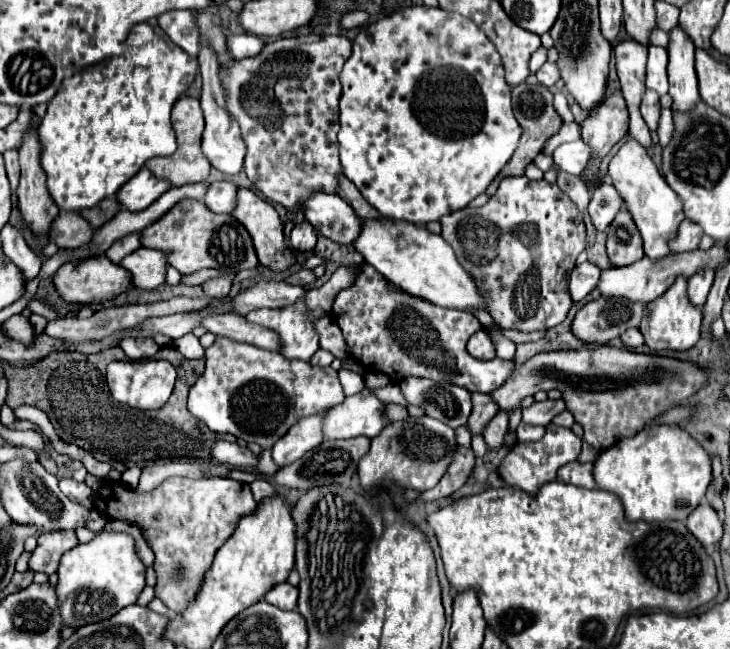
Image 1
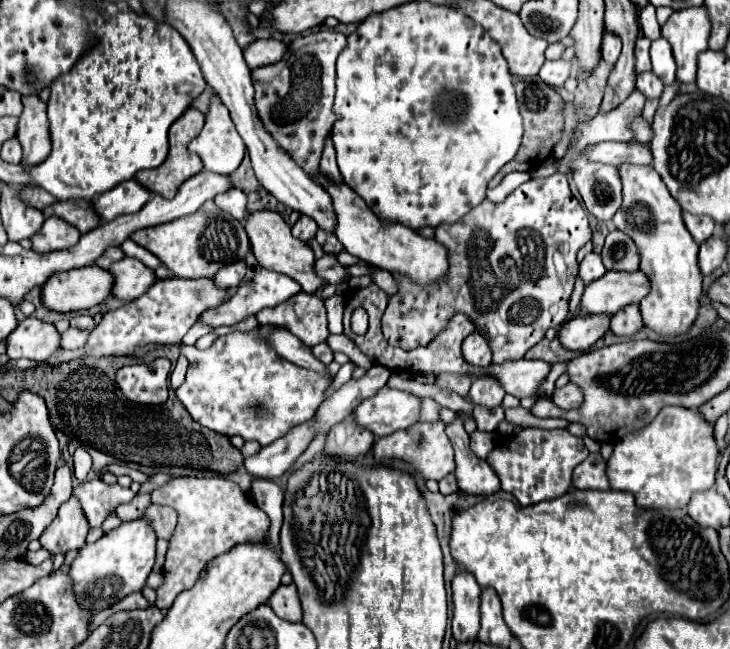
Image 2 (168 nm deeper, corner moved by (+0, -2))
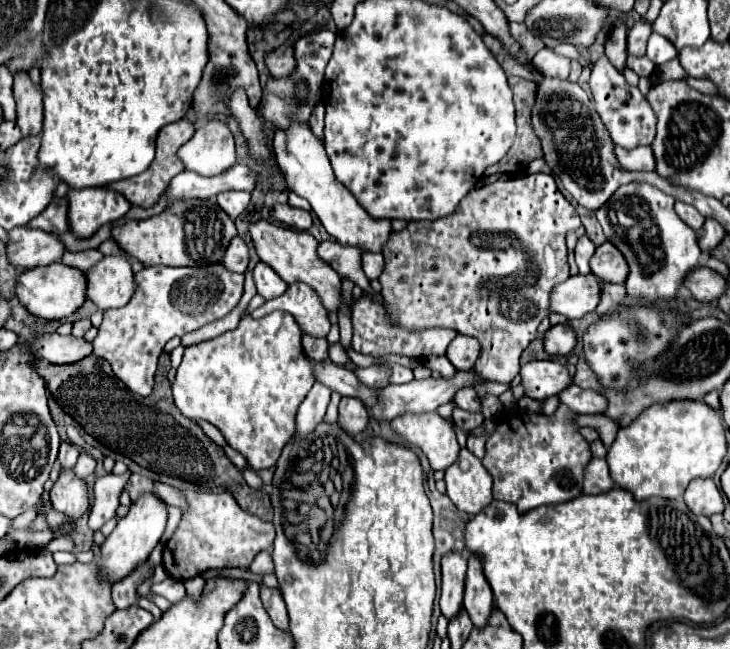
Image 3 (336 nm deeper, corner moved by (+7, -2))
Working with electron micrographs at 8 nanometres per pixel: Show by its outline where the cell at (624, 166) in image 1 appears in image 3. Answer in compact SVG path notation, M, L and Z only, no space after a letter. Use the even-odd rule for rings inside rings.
M629 183L619 187L613 197L595 211L607 241L611 241L627 259L627 293L639 295L643 301L675 297L685 275L699 265L701 249L697 247L697 233L675 215L673 203L673 197L653 185Z

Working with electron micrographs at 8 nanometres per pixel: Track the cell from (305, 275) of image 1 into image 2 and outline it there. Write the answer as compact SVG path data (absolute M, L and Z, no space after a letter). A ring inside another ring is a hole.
M328 253L316 261L314 271L316 271L316 275L320 275L320 279L324 279L326 283L334 283L334 285L342 279L348 279L346 269L336 261L334 255L328 255Z

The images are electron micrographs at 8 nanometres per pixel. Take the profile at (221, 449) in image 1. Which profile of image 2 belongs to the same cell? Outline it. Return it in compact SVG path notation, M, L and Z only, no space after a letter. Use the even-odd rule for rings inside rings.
M310 421L296 425L282 439L262 447L260 453L244 457L244 467L252 477L276 479L290 469L290 465L298 459L298 455L308 447L312 437L314 429Z

